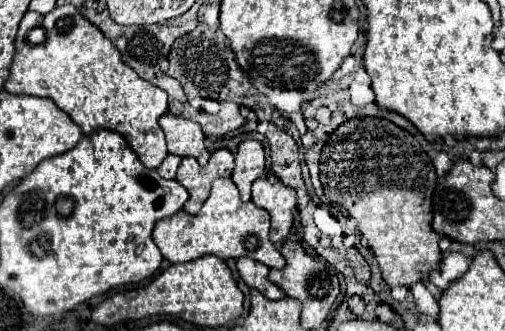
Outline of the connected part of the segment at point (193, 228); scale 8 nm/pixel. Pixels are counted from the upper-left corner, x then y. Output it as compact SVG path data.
M216 179L212 183L210 197L202 205L200 213L188 215L186 211L178 211L166 219L160 219L154 225L152 239L162 251L162 257L170 263L184 263L190 259L198 259L202 255L218 255L220 259L238 259L250 257L268 267L282 269L284 257L268 239L270 231L270 215L256 207L252 201L242 203L238 197L238 187L232 179Z

